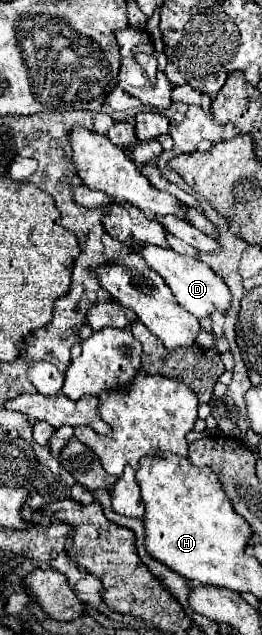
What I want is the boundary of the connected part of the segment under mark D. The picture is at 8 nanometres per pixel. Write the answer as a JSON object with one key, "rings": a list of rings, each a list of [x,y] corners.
{"rings":[[[139,243],[139,255],[145,259],[145,263],[153,271],[157,271],[165,279],[165,283],[177,297],[177,303],[189,313],[193,313],[195,317],[209,317],[213,311],[221,311],[221,313],[229,311],[229,305],[231,305],[229,287],[205,263],[189,255],[179,255],[173,249],[163,249],[163,247],[153,247],[153,245],[143,245],[143,243]]]}

